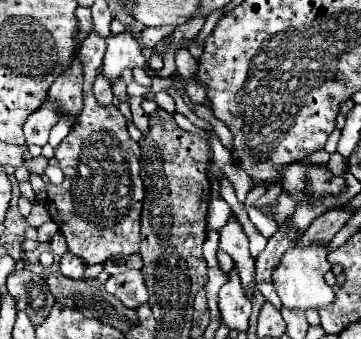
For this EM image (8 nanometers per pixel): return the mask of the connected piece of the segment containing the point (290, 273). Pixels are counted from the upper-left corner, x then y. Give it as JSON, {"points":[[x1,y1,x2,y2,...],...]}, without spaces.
{"points":[[311,245,311,247,293,247,289,249,283,259,279,261,279,267,275,269,273,283,277,287,277,295,281,297,281,303,289,309,317,309,319,305,329,305,335,299,335,291,325,283,325,273,331,271,331,263,327,261,327,245]]}

